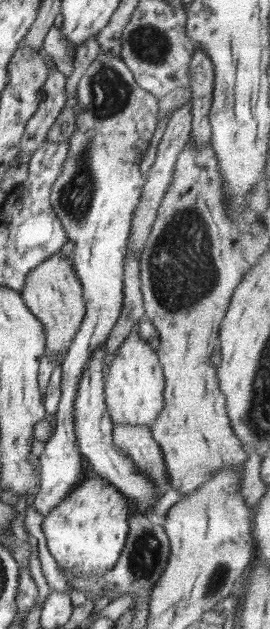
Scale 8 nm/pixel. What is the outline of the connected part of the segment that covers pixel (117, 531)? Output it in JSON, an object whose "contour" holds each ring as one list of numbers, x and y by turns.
{"contour":[[87,470,82,480,46,517,41,528,60,570,74,575,102,575,115,567,130,536,128,498,103,476]]}

